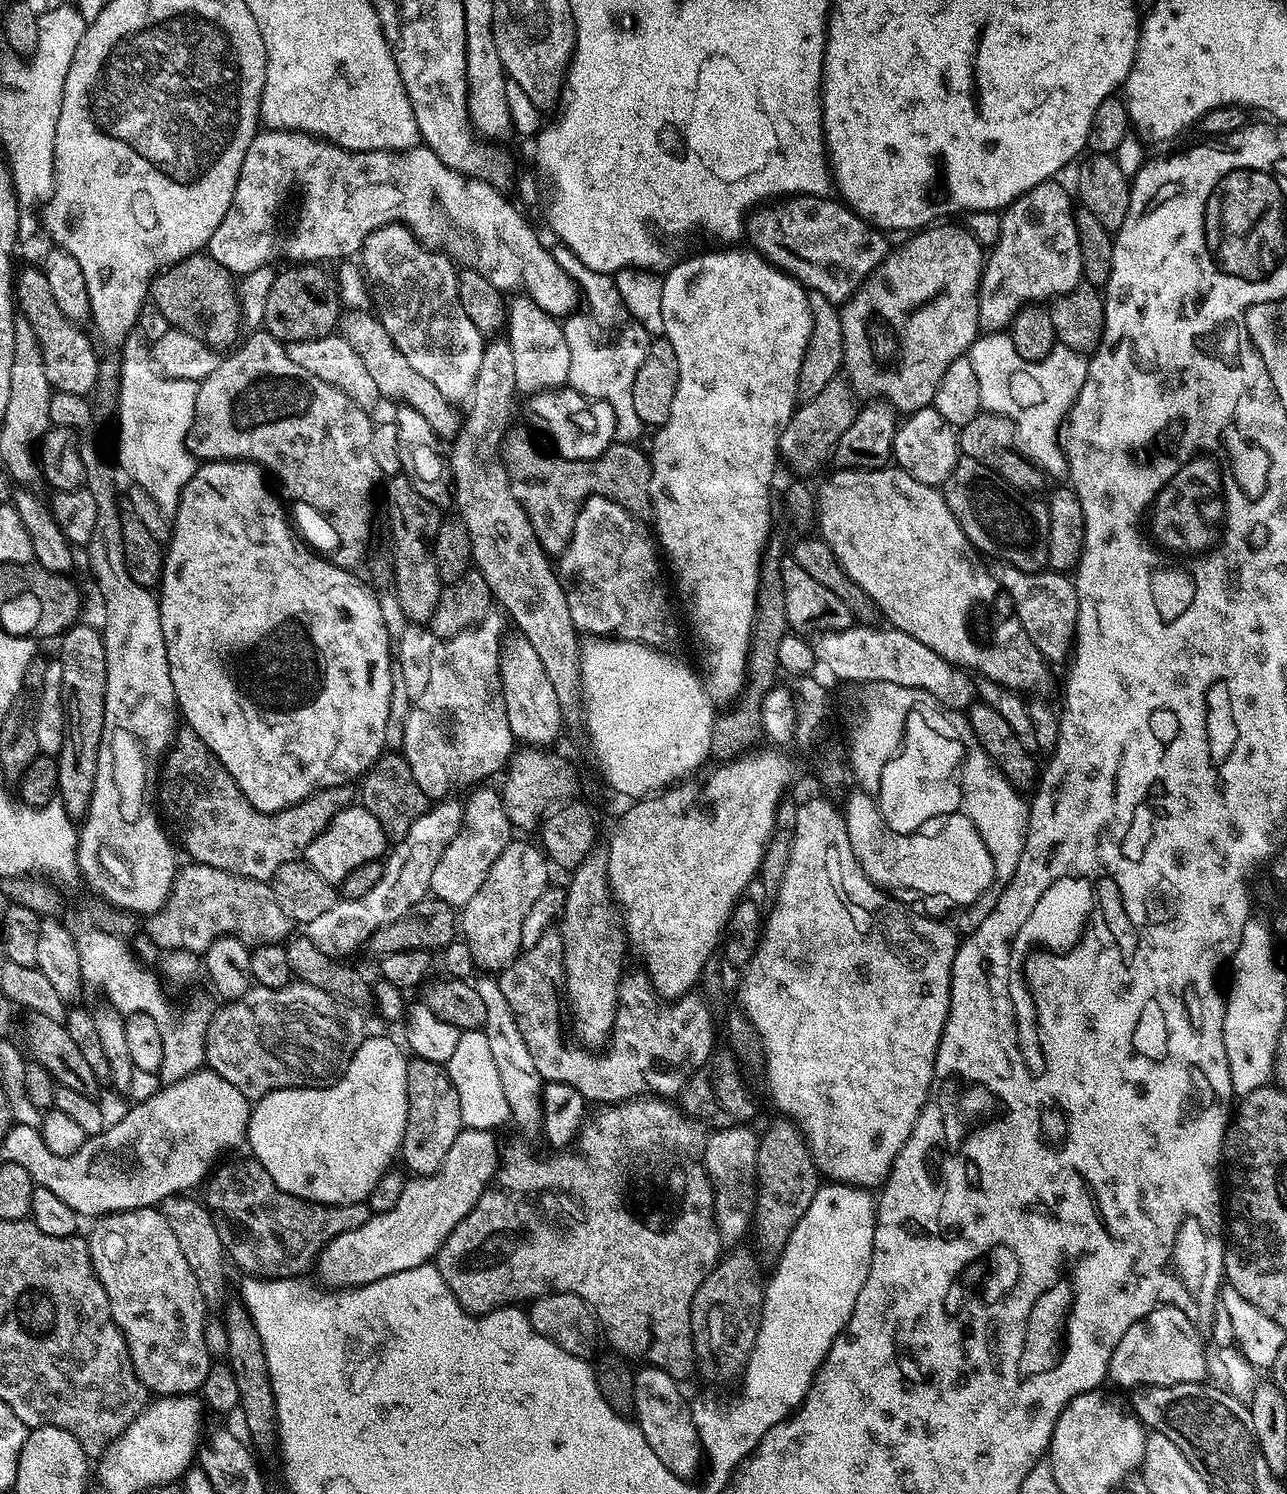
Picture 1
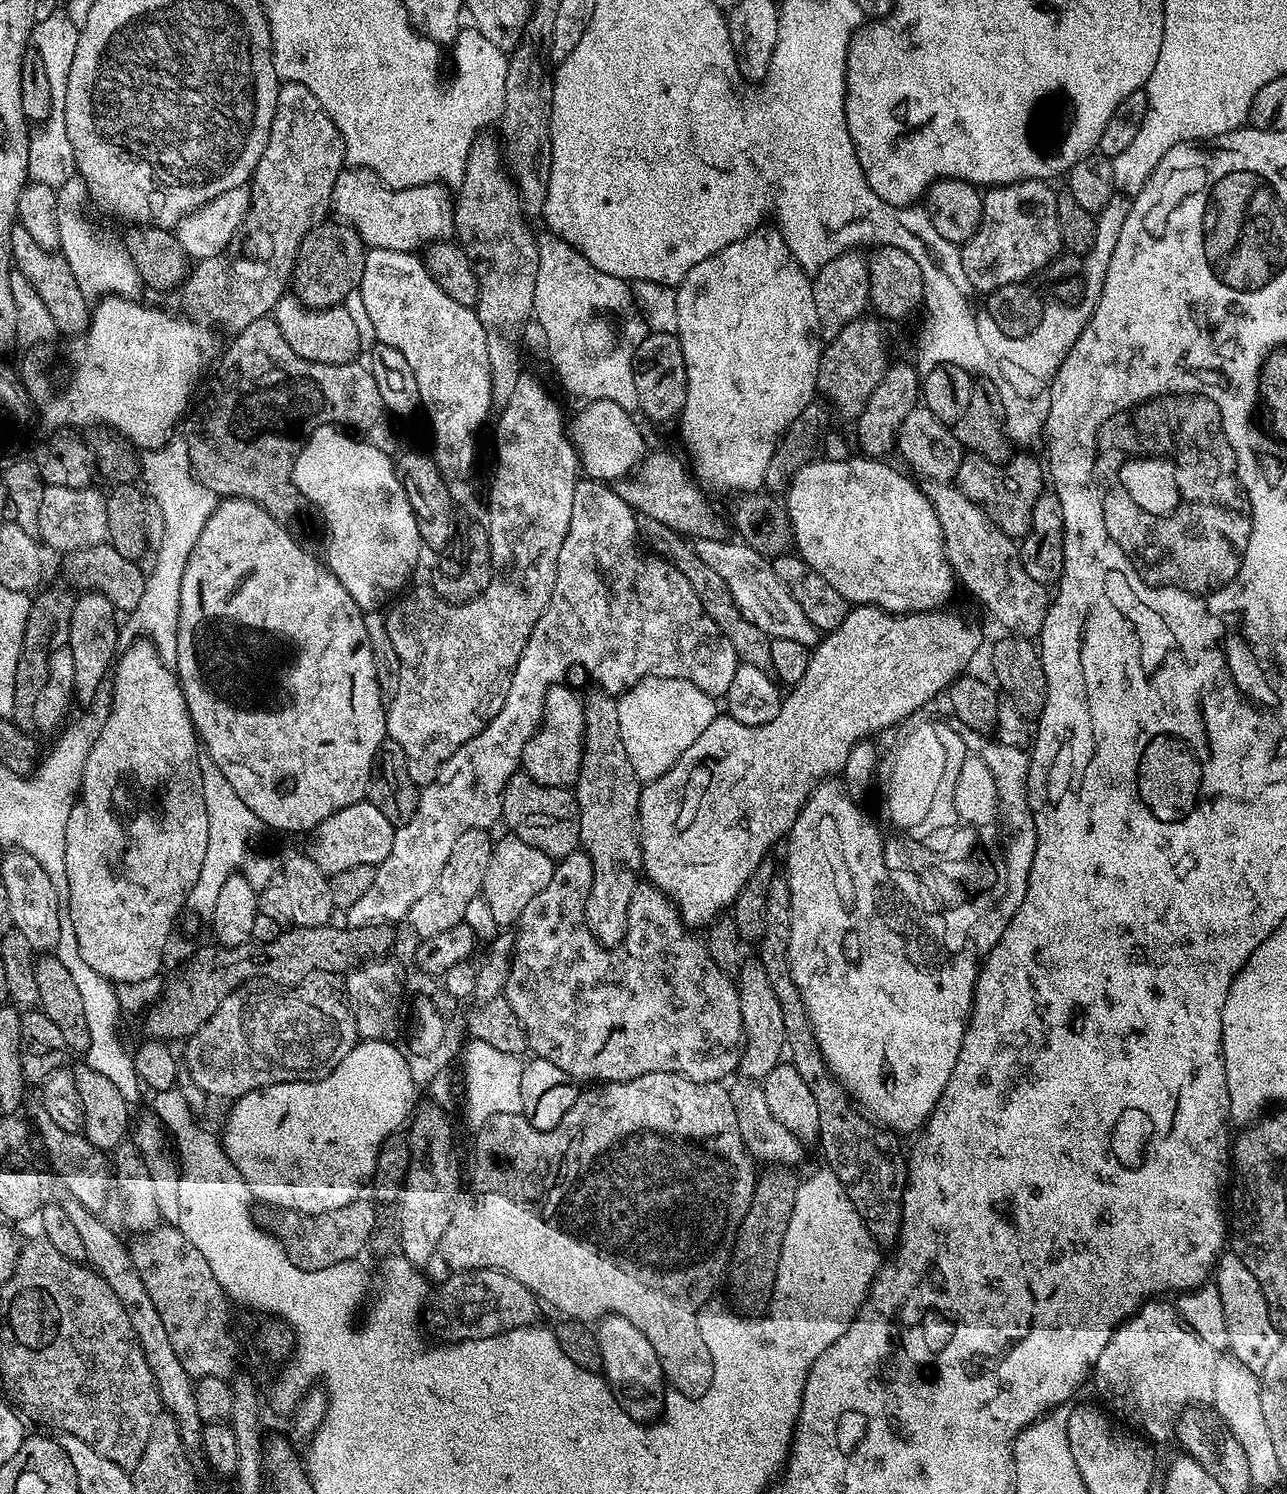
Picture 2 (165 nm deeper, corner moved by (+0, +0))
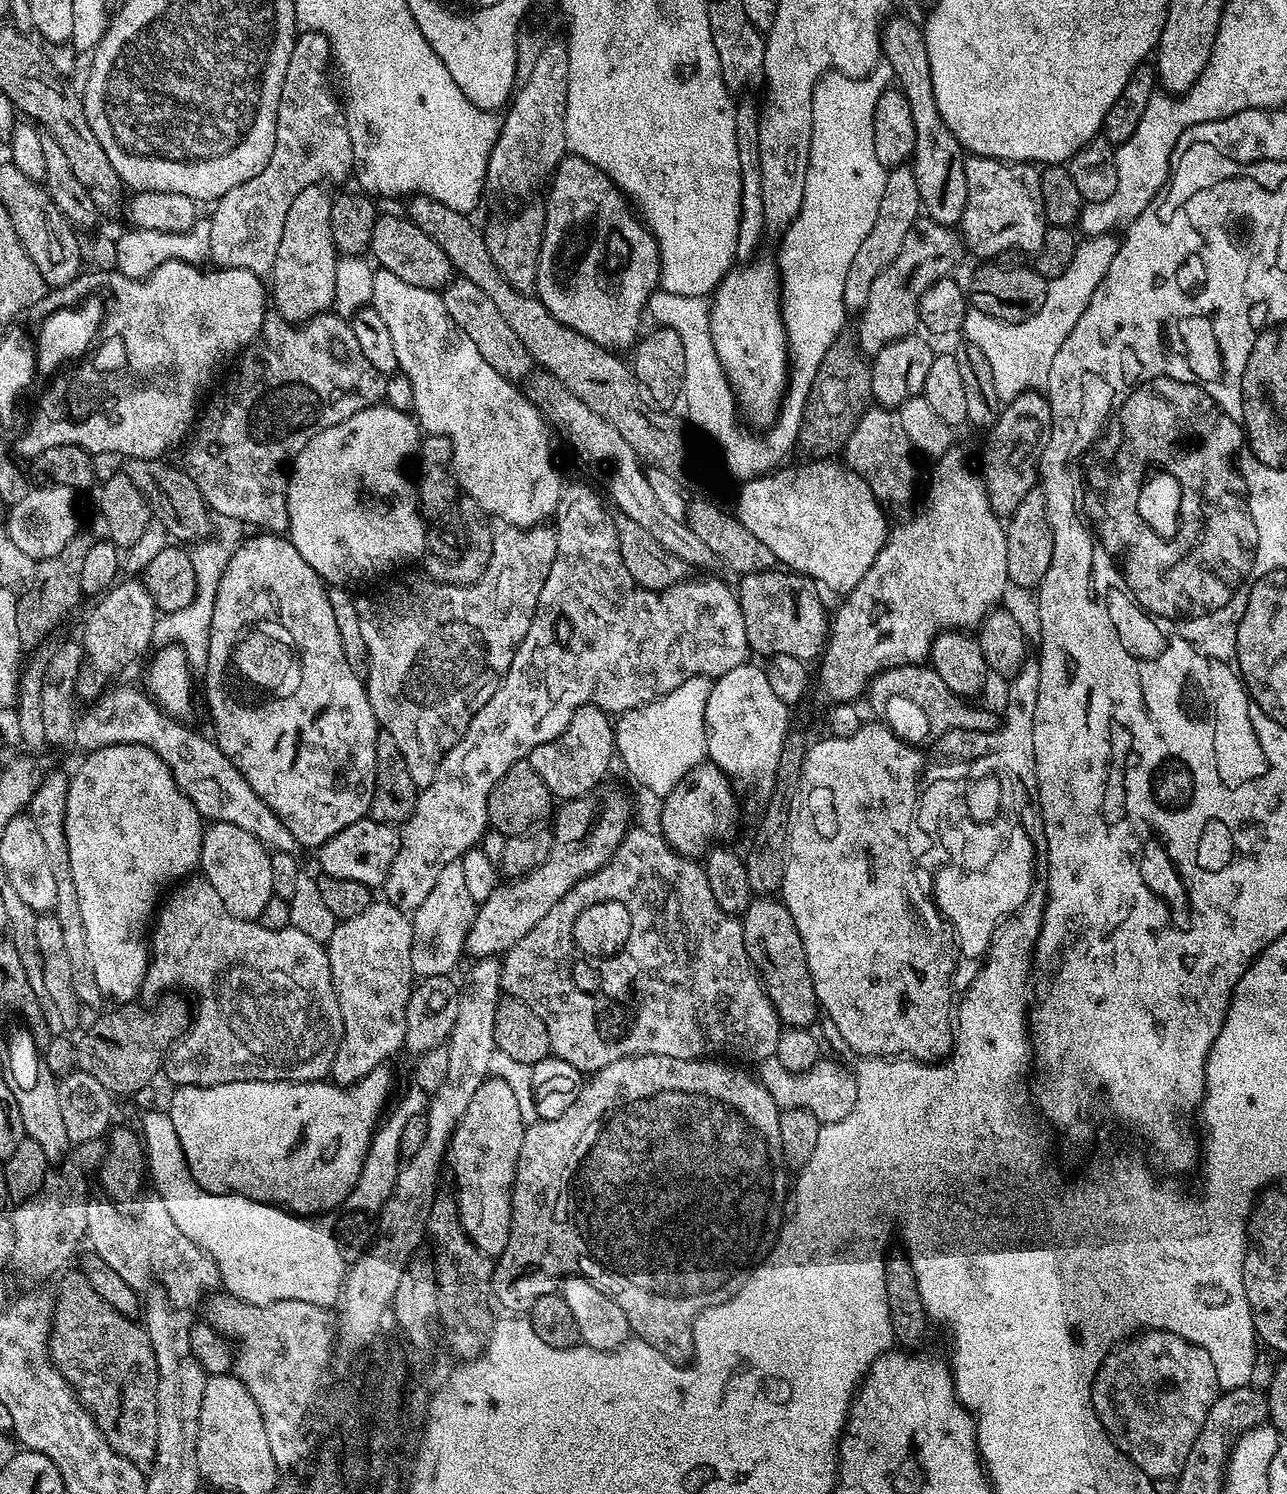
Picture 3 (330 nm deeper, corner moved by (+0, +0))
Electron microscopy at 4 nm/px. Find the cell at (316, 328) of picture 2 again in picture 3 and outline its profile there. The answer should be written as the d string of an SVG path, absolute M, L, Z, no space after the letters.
M316 186L306 188L303 192L298 194L298 198L294 198L294 202L290 202L290 210L286 213L286 226L282 230L282 242L278 242L278 246L276 247L276 258L270 265L270 277L272 276L272 286L270 282L270 300L273 305L276 303L275 311L284 320L290 320L293 322L311 320L313 316L327 313L329 309L333 307L336 298L336 266L338 263L338 253L335 244L332 242L332 231L330 230L330 210L332 209L334 196L333 193L330 194L328 192L320 191L324 190L321 190Z

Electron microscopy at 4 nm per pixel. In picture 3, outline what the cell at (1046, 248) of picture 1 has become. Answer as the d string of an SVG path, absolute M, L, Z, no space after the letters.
M969 155L964 161L968 193L966 194L965 212L958 228L962 233L963 243L976 256L1000 258L1003 252L1029 252L1035 254L1044 244L1044 235L1050 227L1044 218L1044 203L1040 189L1040 173L1028 162L1005 162L989 160L987 156Z

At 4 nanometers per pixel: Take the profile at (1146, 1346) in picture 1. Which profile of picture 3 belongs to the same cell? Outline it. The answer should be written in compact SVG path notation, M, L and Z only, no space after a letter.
M1145 1330L1115 1347L1092 1383L1092 1405L1113 1444L1149 1478L1179 1477L1221 1387L1210 1354L1173 1332Z

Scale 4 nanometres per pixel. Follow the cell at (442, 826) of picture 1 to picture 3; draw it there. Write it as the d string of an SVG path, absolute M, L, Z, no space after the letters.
M569 483L565 487L558 509L560 528L558 527L556 532L556 557L550 566L550 574L546 574L546 582L540 591L540 601L536 607L536 616L530 622L530 630L526 634L526 638L522 638L522 642L510 662L507 674L500 681L498 690L490 698L490 702L486 702L486 706L482 706L482 710L478 710L478 714L474 714L470 726L464 731L464 737L444 755L436 771L434 782L430 782L430 786L423 788L417 795L416 809L413 810L412 817L403 821L402 831L400 832L400 849L394 858L391 870L388 871L388 878L382 885L382 892L388 895L385 896L387 903L393 904L395 908L400 908L409 914L415 912L418 906L422 906L426 894L430 894L430 890L434 890L434 882L438 882L438 874L442 874L444 867L447 864L457 863L465 852L481 843L480 839L483 838L484 831L489 831L490 828L488 823L488 799L496 783L504 777L506 770L510 770L510 766L514 766L514 762L526 760L535 748L562 735L570 722L572 712L578 706L593 704L606 713L623 714L634 710L638 706L648 704L651 700L656 700L660 696L665 696L670 690L682 686L690 678L695 676L715 678L734 670L734 666L749 663L750 649L746 638L746 624L742 618L740 601L737 593L733 589L731 592L720 580L691 580L691 578L685 578L680 583L669 587L666 592L666 608L658 608L658 610L646 610L646 608L640 608L640 606L634 606L634 604L628 606L628 602L624 604L620 598L614 598L614 592L602 590L602 580L600 578L606 574L606 570L614 568L614 564L610 564L610 558L614 562L614 556L616 556L616 543L612 524L609 524L608 516L601 512L604 505L606 505L605 501L596 497L595 490L587 488L584 484Z

